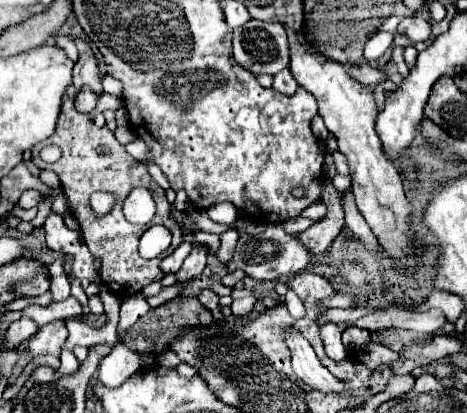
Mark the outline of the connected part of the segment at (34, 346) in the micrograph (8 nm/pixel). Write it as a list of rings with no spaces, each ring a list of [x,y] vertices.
[[[56,320],[56,322],[50,322],[50,324],[38,328],[38,332],[32,334],[32,338],[26,340],[26,350],[34,358],[46,356],[46,354],[60,356],[66,338],[68,338],[68,330],[66,330],[64,322]]]

